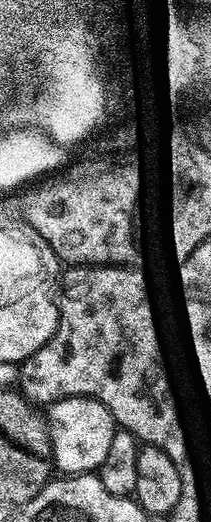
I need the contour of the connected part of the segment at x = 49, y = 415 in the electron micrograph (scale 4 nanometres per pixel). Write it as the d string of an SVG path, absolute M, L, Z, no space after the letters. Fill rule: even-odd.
M69 396L49 405L44 412L44 424L50 433L53 467L62 474L90 474L101 469L116 435L114 420L89 396Z

